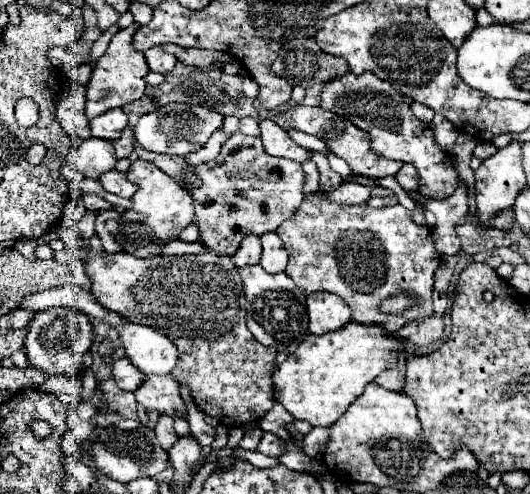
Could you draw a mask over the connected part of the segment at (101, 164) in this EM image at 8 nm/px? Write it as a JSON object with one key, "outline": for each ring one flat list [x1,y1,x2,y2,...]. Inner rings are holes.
{"outline":[[97,137,85,139,69,155,69,165,93,181,99,181,101,173,115,169,115,163,117,157,115,157,113,143]]}

